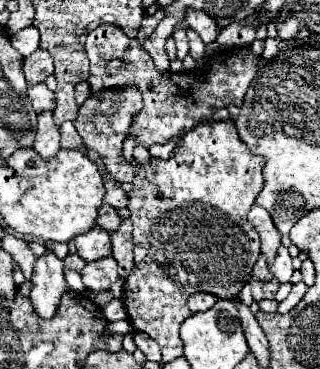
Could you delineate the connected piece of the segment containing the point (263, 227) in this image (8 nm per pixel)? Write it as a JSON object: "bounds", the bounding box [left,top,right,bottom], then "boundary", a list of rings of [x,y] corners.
{"bounds":[247,205,281,265],"boundary":[[[253,205],[249,215],[247,215],[247,221],[253,225],[253,229],[259,233],[259,239],[261,239],[261,253],[265,255],[267,263],[271,265],[275,255],[277,255],[277,249],[281,245],[281,235],[271,219],[271,215],[259,207],[259,205]]]}

